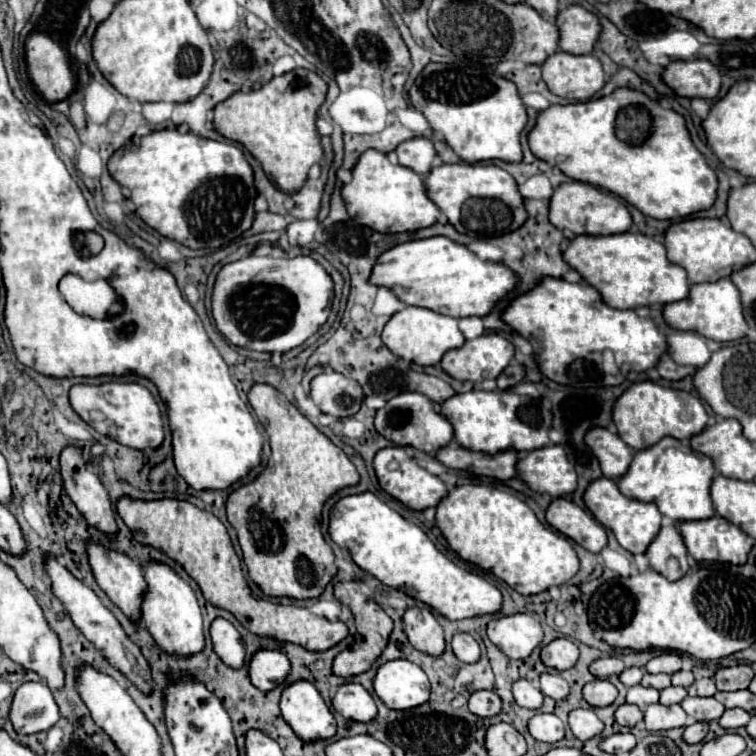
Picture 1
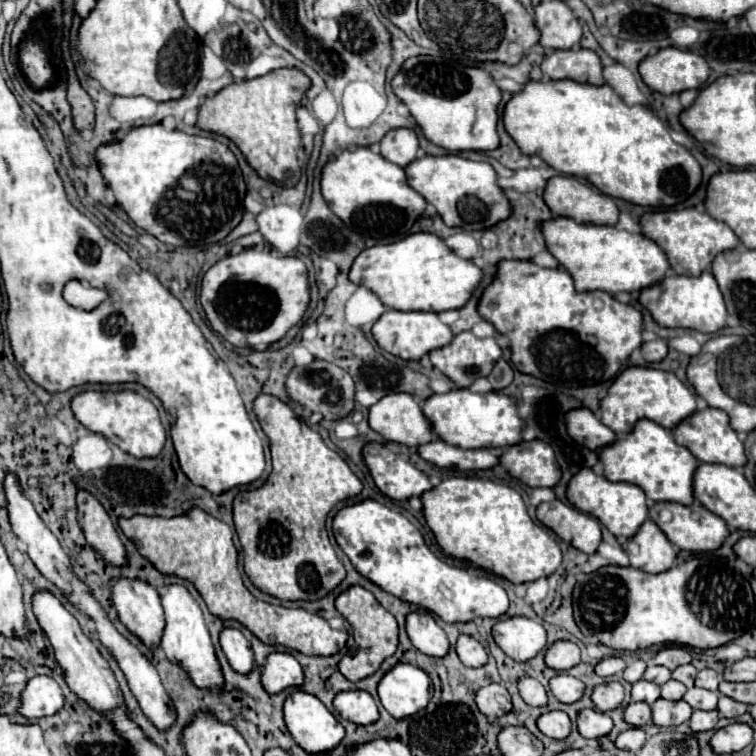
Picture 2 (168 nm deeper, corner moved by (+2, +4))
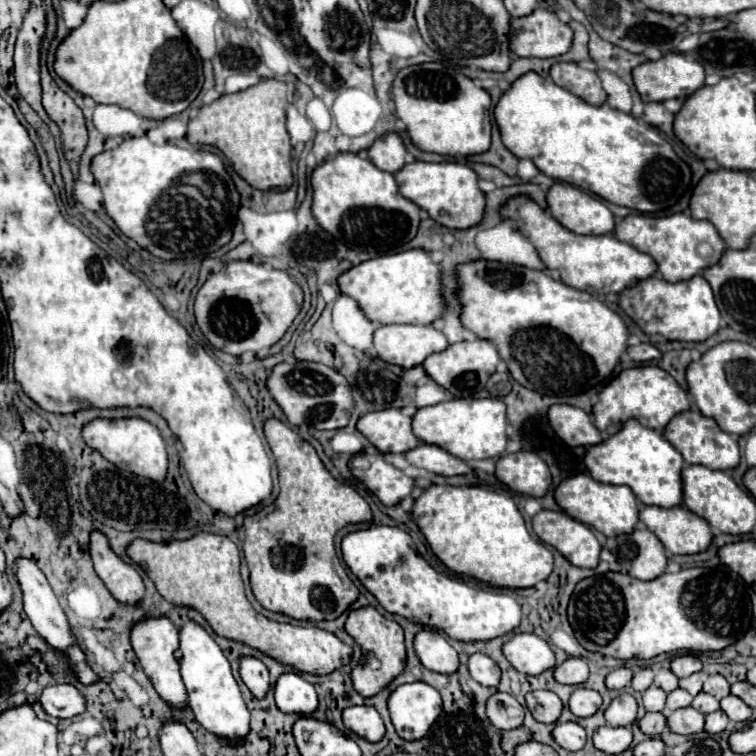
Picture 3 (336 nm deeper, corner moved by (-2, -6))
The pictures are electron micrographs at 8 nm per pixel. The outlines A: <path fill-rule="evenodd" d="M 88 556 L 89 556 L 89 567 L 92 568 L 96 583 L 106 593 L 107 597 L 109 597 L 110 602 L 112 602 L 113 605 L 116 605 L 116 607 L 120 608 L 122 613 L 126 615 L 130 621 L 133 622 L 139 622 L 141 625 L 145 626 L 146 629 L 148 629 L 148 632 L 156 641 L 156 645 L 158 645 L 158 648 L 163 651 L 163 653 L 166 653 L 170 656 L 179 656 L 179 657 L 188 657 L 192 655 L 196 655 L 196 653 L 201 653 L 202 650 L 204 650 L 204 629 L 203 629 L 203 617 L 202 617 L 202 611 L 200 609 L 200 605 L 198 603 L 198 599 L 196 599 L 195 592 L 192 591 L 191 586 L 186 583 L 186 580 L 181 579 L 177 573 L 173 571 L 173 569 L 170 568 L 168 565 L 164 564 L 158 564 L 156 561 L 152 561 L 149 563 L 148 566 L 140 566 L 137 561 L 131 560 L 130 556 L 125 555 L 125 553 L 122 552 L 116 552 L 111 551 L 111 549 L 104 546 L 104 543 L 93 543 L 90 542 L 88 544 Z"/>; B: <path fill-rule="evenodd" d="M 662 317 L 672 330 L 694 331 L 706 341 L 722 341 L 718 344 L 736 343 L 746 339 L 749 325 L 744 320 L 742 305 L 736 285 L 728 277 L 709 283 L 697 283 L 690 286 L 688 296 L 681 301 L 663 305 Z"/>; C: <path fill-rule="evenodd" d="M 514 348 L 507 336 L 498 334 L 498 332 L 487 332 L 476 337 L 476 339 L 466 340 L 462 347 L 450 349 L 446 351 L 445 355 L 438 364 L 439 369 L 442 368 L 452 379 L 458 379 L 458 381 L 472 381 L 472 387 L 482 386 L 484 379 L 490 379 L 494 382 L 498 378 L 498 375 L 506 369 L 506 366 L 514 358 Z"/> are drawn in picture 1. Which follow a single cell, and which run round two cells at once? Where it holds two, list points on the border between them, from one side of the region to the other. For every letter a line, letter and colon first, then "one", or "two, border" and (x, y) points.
A: two, border (143, 566), (142, 574), (146, 583), (146, 592), (141, 603), (141, 622)
B: one
C: one

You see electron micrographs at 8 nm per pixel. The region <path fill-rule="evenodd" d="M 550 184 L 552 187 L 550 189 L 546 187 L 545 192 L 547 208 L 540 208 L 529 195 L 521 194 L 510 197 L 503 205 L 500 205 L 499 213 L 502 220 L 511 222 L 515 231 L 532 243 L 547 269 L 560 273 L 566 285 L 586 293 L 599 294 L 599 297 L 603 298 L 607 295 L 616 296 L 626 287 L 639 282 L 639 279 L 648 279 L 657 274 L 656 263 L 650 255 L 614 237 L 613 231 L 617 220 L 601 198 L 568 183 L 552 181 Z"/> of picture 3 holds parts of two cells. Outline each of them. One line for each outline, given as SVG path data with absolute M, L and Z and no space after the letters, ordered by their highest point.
M552 181L550 184L552 187L546 187L545 192L547 209L562 227L577 235L604 235L614 231L617 220L601 198L568 183Z
M529 195L510 197L500 205L499 213L502 220L511 222L515 231L532 243L547 269L558 271L562 281L574 289L599 294L600 298L616 296L626 287L639 282L639 279L648 279L657 274L656 263L650 255L616 239L613 232L604 235L572 233L562 227L547 208L540 208Z

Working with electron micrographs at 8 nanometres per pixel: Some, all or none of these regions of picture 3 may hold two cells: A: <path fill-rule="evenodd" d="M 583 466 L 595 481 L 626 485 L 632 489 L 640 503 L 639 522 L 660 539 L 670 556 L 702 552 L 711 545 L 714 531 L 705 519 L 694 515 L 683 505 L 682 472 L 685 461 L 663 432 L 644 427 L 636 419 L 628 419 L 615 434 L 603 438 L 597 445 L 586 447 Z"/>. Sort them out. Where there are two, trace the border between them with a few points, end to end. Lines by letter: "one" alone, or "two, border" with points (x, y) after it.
A: two, border (682, 504), (671, 507), (640, 505)

